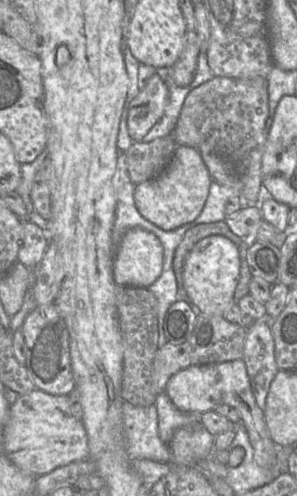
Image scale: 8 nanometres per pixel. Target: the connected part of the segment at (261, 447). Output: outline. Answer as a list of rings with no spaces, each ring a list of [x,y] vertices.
[[[242,360],[190,366],[168,380],[165,392],[173,404],[186,413],[200,415],[214,411],[220,405],[235,408],[240,414],[241,422],[234,426],[242,425],[246,429],[253,448],[254,461],[262,468],[272,464],[277,445],[268,432],[264,411],[256,403],[246,366]]]

